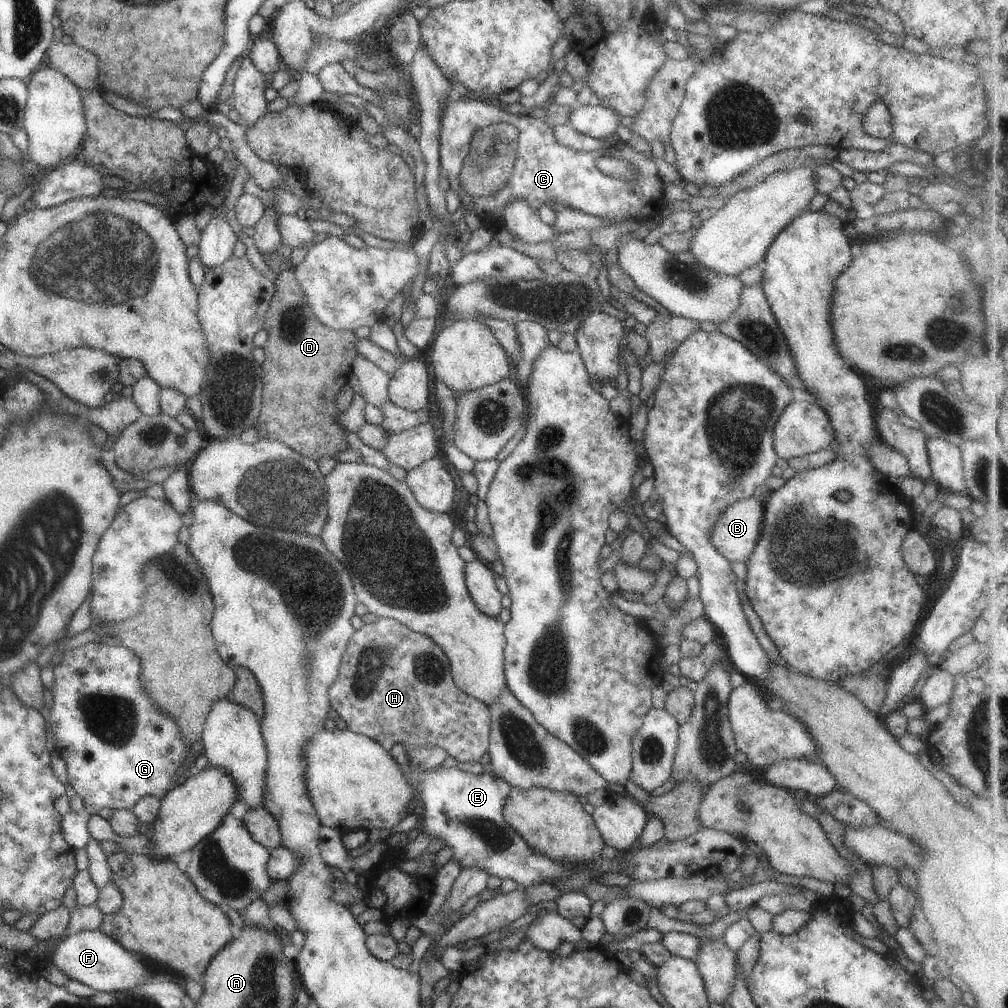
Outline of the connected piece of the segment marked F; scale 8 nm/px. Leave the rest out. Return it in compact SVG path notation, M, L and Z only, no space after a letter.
M99 929L81 931L63 937L56 942L54 947L52 954L49 956L53 966L59 972L65 974L68 979L90 986L94 991L104 993L129 991L133 987L147 983L153 976L147 966L148 962L143 962L139 957L136 957L134 952L123 948Z

